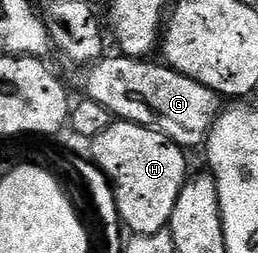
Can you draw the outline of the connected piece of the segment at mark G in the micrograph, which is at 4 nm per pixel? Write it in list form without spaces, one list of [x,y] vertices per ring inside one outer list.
[[[121,53],[115,55],[115,59],[99,59],[85,72],[85,98],[104,105],[115,120],[159,131],[183,149],[201,148],[210,136],[212,125],[218,120],[220,96],[169,65],[132,59]]]

